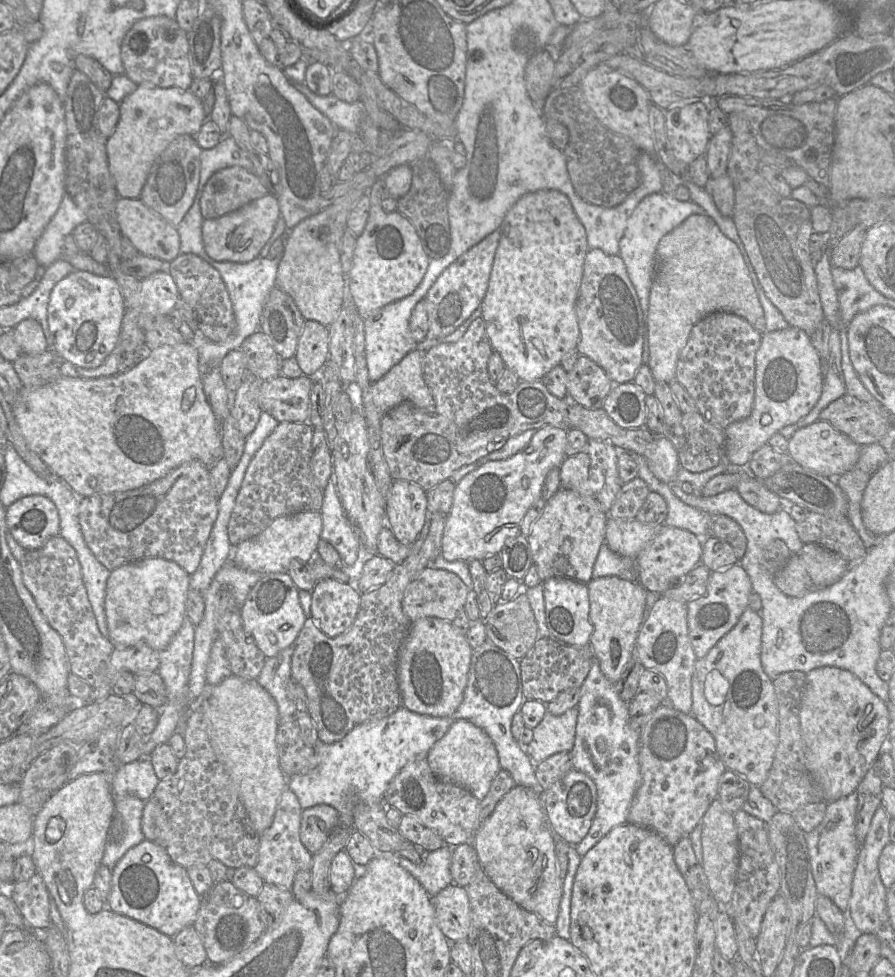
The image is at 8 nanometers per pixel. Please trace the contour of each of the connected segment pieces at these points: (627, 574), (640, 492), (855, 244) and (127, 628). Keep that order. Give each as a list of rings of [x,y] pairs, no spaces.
[[[605,542],[601,545],[593,566],[593,579],[606,576],[618,576],[622,579],[637,581],[636,576],[634,576],[635,572],[637,572],[636,559],[627,556],[622,556],[613,552]]]
[[[639,477],[623,484],[608,511],[608,517],[623,520],[636,518],[649,493],[646,482]]]
[[[864,225],[855,226],[833,248],[832,260],[835,267],[852,270],[859,265],[862,244],[868,229]]]
[[[145,558],[111,571],[106,585],[105,612],[109,638],[116,647],[146,644],[164,650],[186,617],[189,575],[177,563],[163,558]]]

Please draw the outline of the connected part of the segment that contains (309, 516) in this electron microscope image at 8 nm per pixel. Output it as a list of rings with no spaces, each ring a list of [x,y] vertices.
[[[303,511],[276,518],[262,533],[233,549],[231,560],[240,568],[259,572],[286,573],[293,560],[308,562],[317,553],[323,523],[320,511]]]

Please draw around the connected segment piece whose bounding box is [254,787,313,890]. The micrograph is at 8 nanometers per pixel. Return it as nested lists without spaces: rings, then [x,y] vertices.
[[[286,787],[279,799],[273,822],[260,835],[258,858],[254,869],[265,883],[290,890],[297,872],[311,870],[313,855],[300,839],[302,810],[295,793],[289,787]]]

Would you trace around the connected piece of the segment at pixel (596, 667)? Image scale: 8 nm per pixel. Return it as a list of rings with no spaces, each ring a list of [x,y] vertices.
[[[595,660],[580,687],[576,737],[570,754],[572,768],[586,774],[595,783],[597,809],[583,840],[576,846],[567,845],[569,865],[563,883],[563,894],[555,927],[556,935],[568,940],[571,936],[572,889],[582,856],[614,827],[628,823],[629,809],[640,783],[639,730],[634,730],[629,726],[628,704],[620,698],[616,685],[604,676],[598,661]]]

